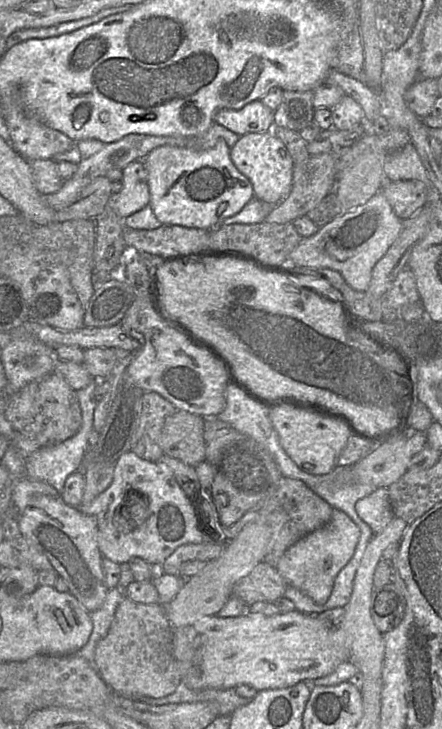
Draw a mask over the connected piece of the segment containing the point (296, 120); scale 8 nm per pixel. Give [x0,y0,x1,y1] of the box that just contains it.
[274,91,314,132]

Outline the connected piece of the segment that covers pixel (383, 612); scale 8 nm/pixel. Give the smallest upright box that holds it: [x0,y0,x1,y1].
[370,582,405,633]

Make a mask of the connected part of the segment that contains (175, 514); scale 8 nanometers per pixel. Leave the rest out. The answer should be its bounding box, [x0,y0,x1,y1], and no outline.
[77,452,205,565]

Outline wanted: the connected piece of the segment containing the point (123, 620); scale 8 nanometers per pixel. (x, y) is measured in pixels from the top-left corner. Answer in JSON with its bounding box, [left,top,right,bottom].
[96,597,181,699]

